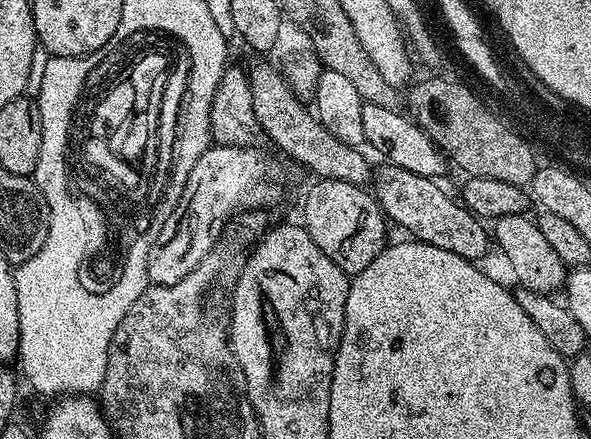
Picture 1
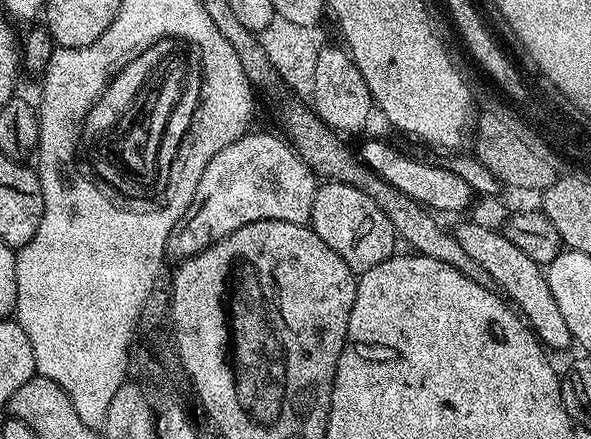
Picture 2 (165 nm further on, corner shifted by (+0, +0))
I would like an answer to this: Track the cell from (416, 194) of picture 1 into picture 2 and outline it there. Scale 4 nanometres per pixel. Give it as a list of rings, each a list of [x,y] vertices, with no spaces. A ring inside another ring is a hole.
[[[465,222],[454,228],[456,240],[478,262],[478,266],[485,268],[494,277],[497,289],[511,300],[522,313],[529,328],[535,332],[545,349],[573,347],[574,341],[570,334],[570,326],[566,326],[566,318],[562,318],[562,310],[554,302],[554,294],[550,294],[550,286],[545,269],[530,254],[522,254],[514,242],[503,231],[486,224]]]

